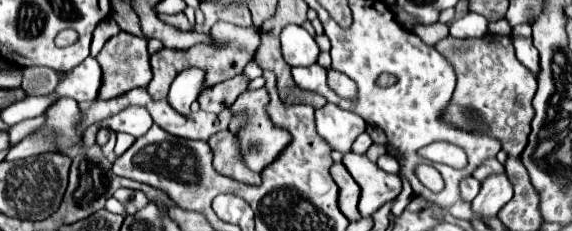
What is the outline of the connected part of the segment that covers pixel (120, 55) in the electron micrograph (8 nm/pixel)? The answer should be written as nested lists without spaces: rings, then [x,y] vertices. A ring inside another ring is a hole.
[[[121,31],[119,35],[111,37],[101,53],[97,55],[97,61],[101,65],[103,71],[103,79],[101,79],[101,87],[99,87],[99,95],[97,99],[115,99],[131,89],[137,87],[147,87],[149,79],[151,79],[151,69],[149,69],[149,53],[147,53],[147,41],[143,37],[133,37],[131,33]]]

